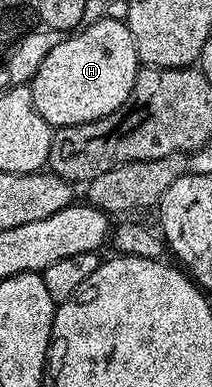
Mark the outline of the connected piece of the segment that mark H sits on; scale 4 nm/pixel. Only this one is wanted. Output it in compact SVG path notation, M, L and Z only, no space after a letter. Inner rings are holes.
M102 17L55 45L31 80L33 104L50 128L83 125L115 113L135 85L139 60L128 22Z

